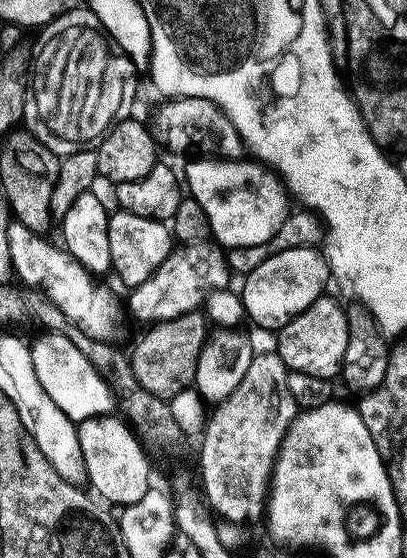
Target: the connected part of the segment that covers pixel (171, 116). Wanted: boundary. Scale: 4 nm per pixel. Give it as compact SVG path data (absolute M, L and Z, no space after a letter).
M177 96L166 100L166 103L154 114L154 122L149 123L150 132L159 147L171 150L174 154L192 154L188 156L217 156L219 159L241 159L244 143L236 128L226 118L226 113L215 102L206 98L179 98Z

